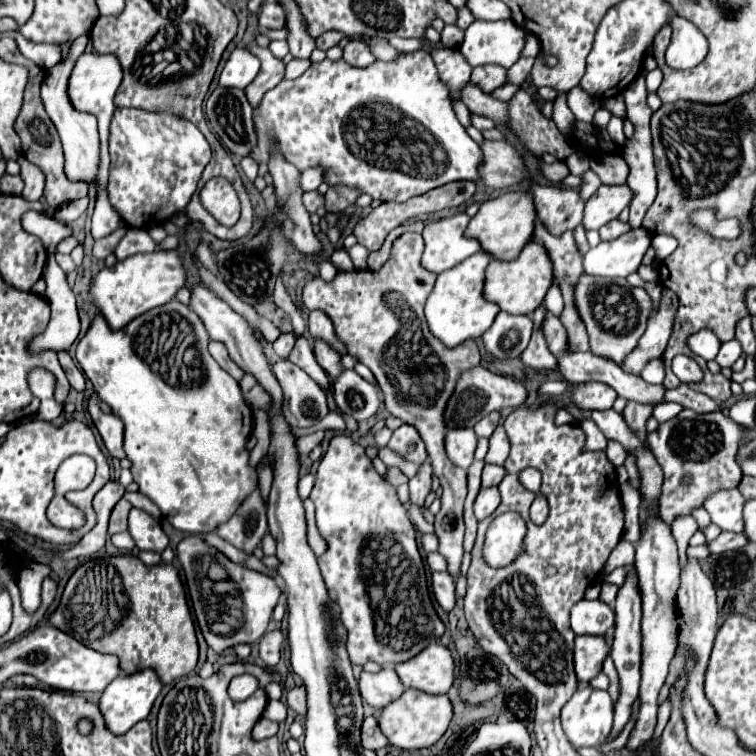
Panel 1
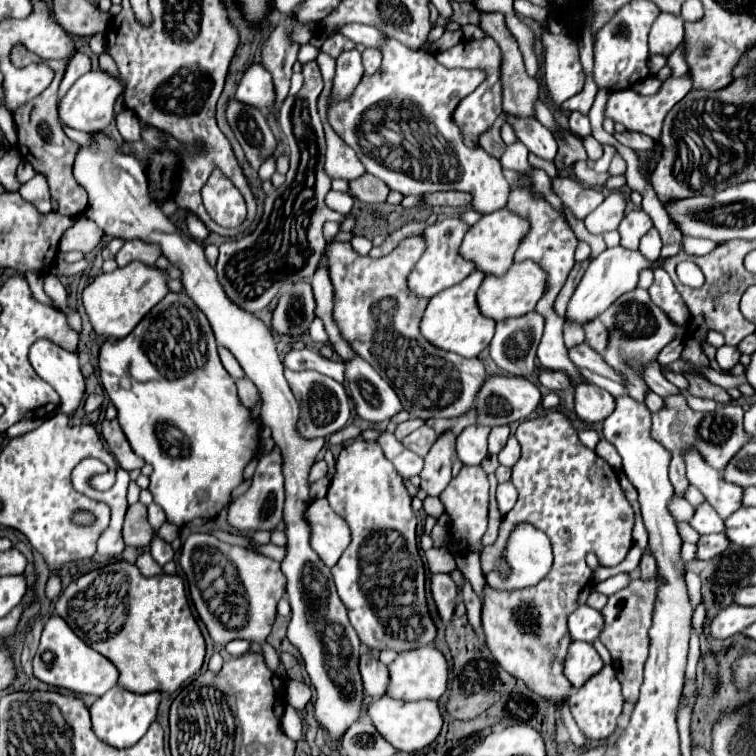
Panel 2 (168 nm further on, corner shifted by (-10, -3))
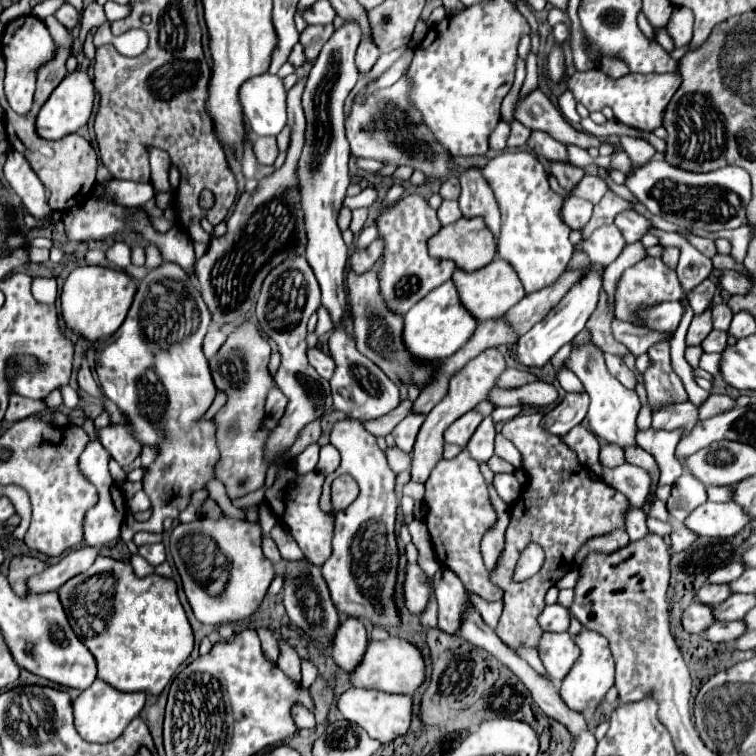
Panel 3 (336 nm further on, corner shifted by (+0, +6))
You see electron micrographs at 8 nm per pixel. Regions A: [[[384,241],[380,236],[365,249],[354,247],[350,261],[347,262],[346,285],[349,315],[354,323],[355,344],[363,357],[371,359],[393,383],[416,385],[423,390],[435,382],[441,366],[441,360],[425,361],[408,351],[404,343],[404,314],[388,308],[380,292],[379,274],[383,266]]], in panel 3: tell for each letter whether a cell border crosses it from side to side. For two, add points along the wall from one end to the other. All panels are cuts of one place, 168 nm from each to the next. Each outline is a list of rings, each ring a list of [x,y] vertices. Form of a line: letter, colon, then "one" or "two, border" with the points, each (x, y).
A: two, border (381, 257), (363, 272), (356, 272), (351, 267), (350, 261)

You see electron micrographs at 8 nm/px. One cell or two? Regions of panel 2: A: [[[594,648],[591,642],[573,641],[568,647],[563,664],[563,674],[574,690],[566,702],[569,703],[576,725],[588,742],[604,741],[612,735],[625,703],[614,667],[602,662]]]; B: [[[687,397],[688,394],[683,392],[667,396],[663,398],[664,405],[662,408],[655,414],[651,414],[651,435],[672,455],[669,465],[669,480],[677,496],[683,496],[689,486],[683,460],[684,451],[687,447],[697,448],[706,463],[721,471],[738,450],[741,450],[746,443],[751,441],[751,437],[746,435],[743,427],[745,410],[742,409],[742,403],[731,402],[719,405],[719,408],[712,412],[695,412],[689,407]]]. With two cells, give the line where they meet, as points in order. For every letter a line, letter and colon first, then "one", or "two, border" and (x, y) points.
A: two, border (604, 663), (597, 672), (574, 690)
B: one

